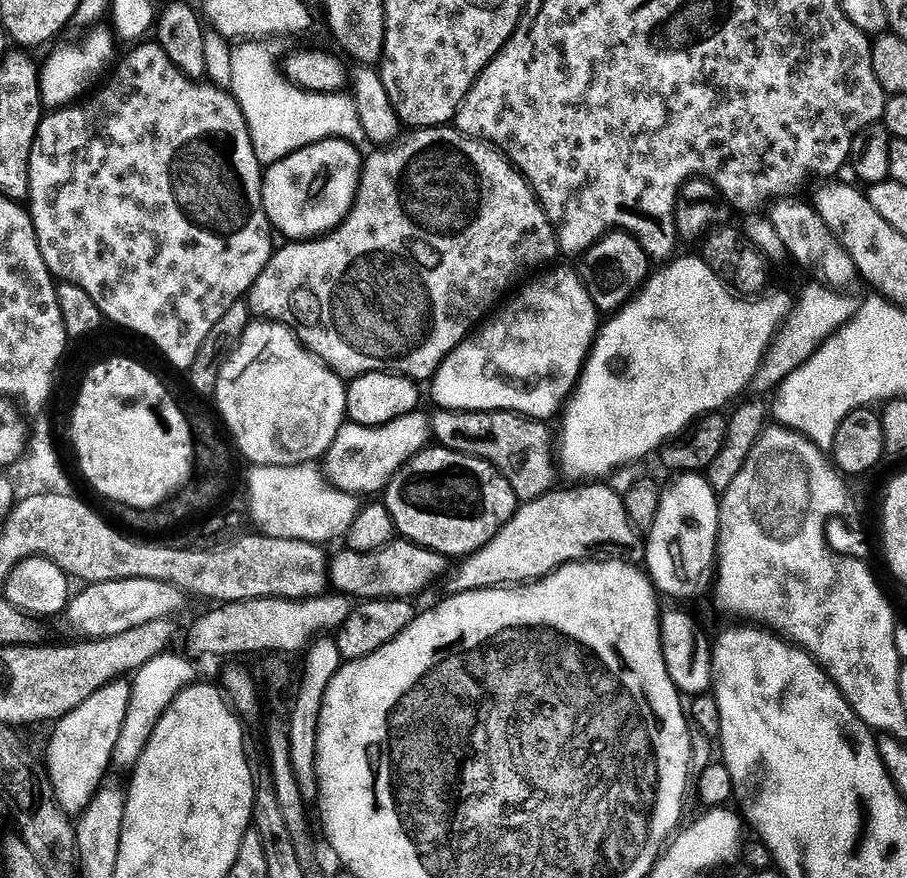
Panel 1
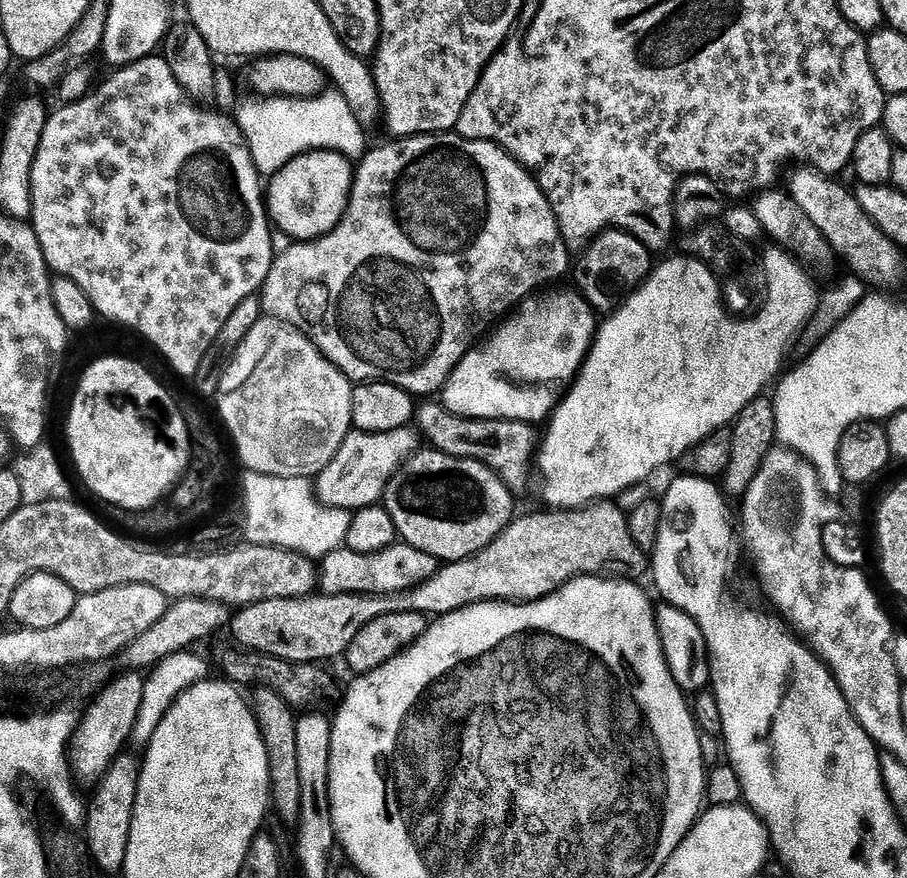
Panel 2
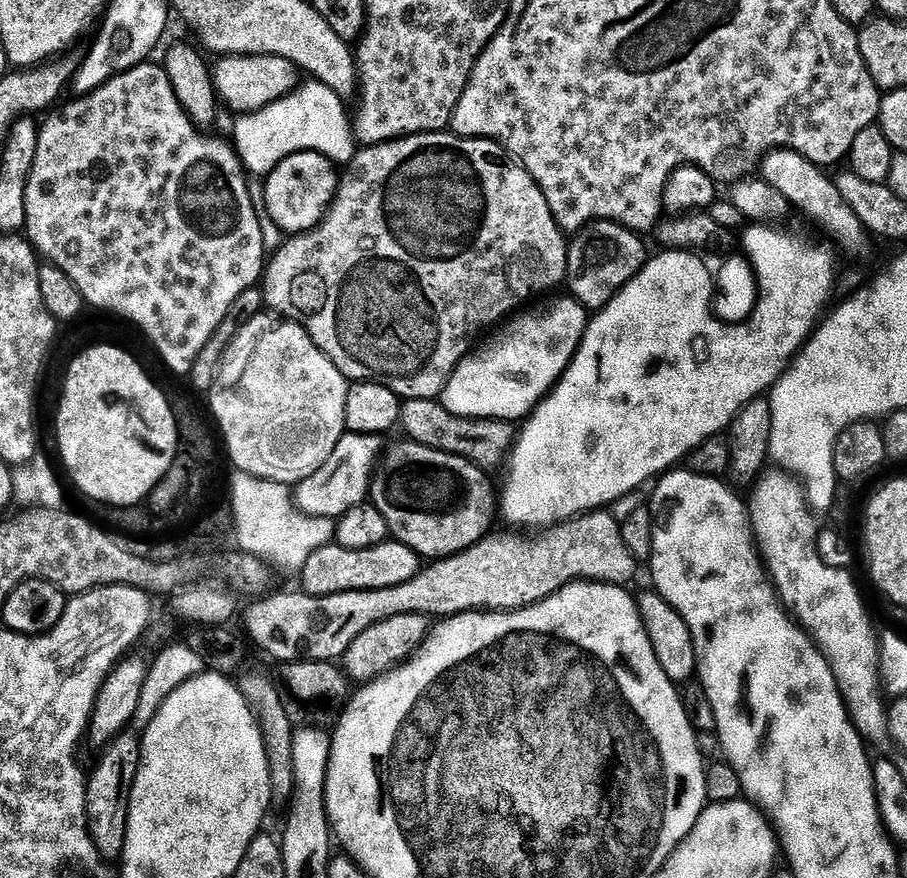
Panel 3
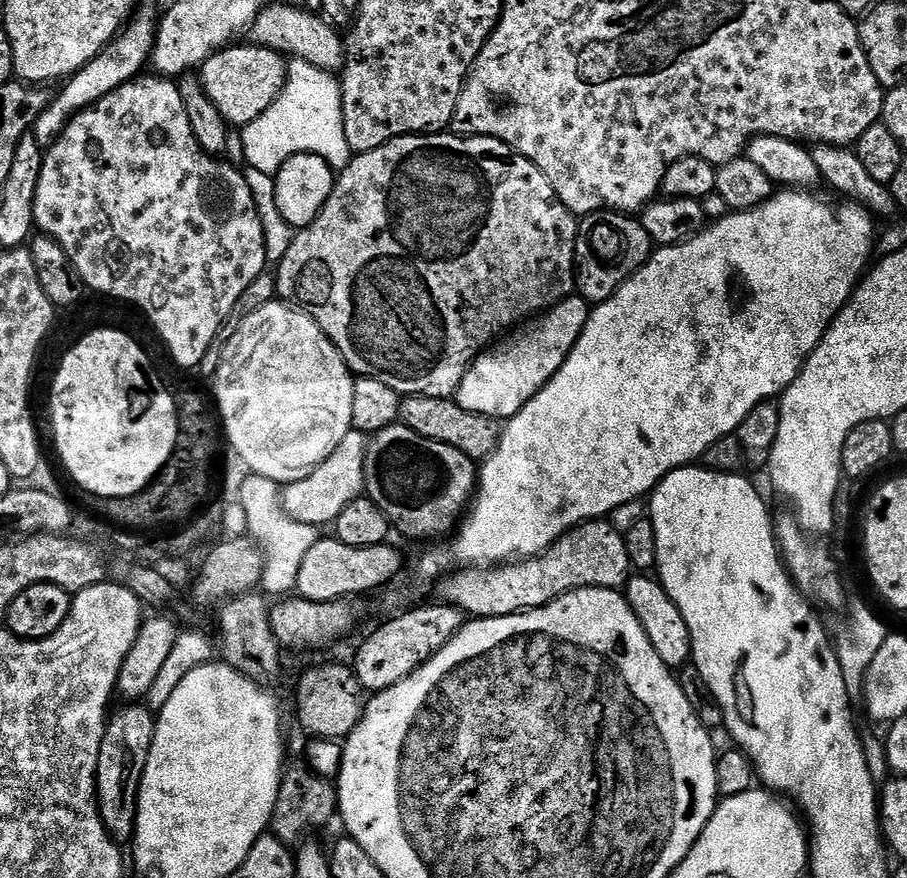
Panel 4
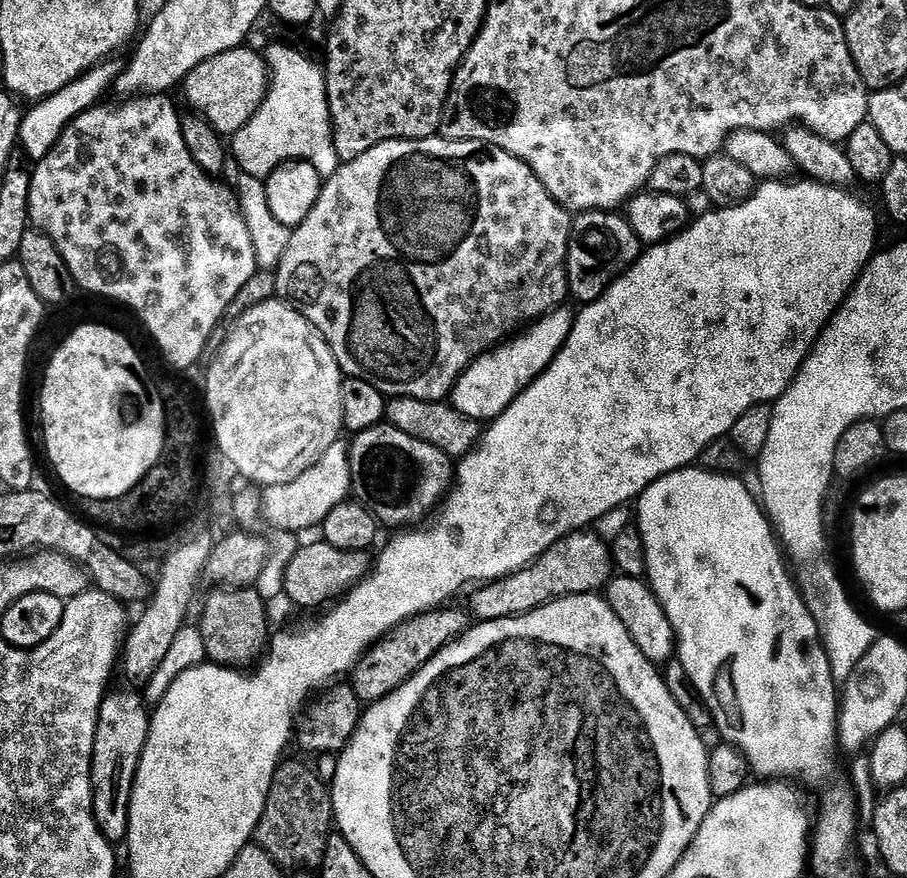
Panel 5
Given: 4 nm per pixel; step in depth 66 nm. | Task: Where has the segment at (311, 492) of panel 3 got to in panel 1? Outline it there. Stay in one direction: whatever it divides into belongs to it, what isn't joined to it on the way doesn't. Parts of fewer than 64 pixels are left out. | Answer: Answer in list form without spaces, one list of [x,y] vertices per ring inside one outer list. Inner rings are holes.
[[[417,410],[377,428],[345,423],[334,446],[330,446],[322,461],[322,472],[327,483],[338,491],[357,498],[372,498],[375,497],[372,496],[375,492],[383,493],[392,480],[392,475],[429,447],[430,420],[422,413],[423,411]]]

